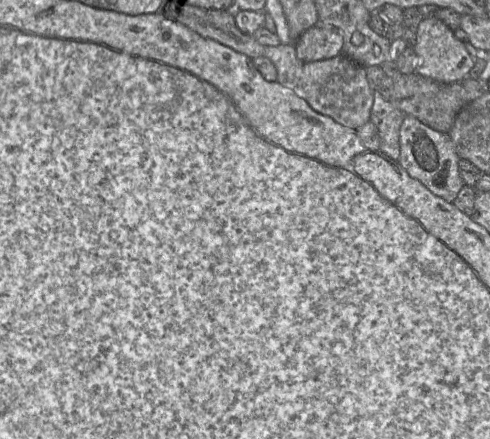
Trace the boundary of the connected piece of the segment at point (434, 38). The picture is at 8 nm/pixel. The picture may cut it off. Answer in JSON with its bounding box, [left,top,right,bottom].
[414,17,474,83]

